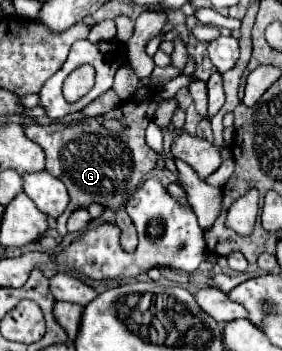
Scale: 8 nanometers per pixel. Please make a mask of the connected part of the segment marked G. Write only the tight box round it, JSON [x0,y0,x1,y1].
[24,95,158,253]

